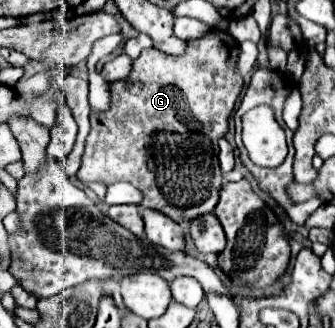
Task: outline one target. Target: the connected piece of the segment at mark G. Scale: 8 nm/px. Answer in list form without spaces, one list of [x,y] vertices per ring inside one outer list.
[[[212,29],[210,33],[206,33],[206,37],[200,37],[198,41],[190,41],[188,49],[186,49],[186,55],[182,55],[182,57],[166,55],[166,53],[162,53],[158,49],[144,49],[140,53],[140,57],[134,61],[130,75],[126,79],[110,83],[110,107],[106,111],[92,111],[90,113],[92,131],[90,131],[90,135],[86,139],[86,153],[82,157],[82,167],[76,173],[78,181],[84,183],[84,185],[94,183],[94,181],[104,183],[104,185],[110,185],[110,183],[116,183],[116,181],[128,181],[142,193],[142,197],[144,197],[142,203],[140,203],[142,207],[160,211],[160,213],[168,215],[170,219],[174,219],[176,223],[184,223],[184,221],[190,221],[194,217],[200,217],[202,213],[212,211],[214,205],[218,203],[218,191],[222,187],[222,173],[220,173],[220,165],[218,165],[218,139],[222,139],[228,133],[230,113],[234,109],[236,97],[240,95],[240,91],[244,87],[242,77],[234,77],[234,61],[236,59],[238,59],[238,43],[236,43],[236,39],[230,37],[230,33],[218,31],[218,29]]]

